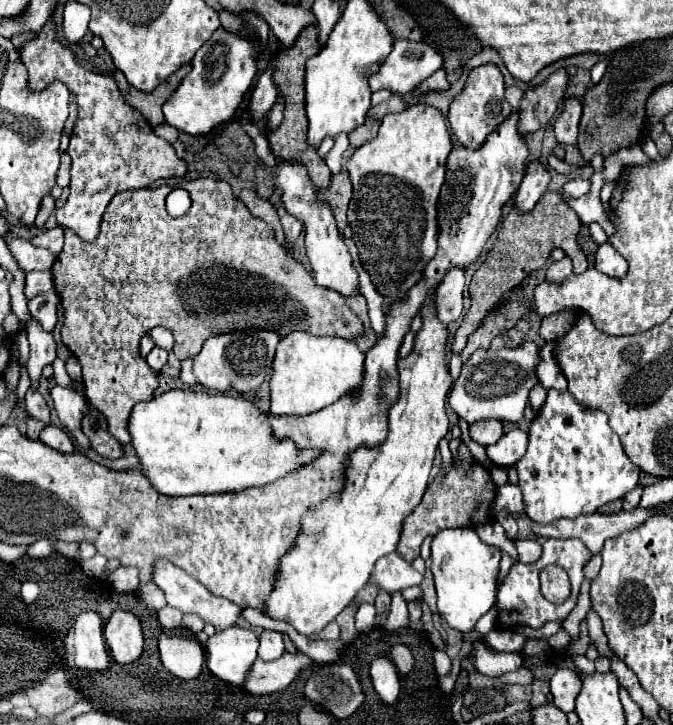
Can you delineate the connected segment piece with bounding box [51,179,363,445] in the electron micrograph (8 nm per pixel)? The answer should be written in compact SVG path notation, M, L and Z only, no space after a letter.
M193 179L193 181L183 181L179 183L181 189L185 189L191 197L191 209L189 213L185 213L183 217L171 217L167 213L167 207L165 207L165 199L167 195L173 191L173 187L169 185L163 185L163 187L157 187L157 189L129 189L129 191L121 191L117 193L105 215L103 215L103 223L101 223L101 231L97 235L95 241L83 241L79 239L73 231L65 231L65 247L63 251L57 255L53 267L51 267L51 273L53 273L53 285L55 285L55 291L59 293L61 297L61 305L63 305L63 311L65 311L65 319L63 319L63 327L61 327L61 339L63 343L71 349L71 353L81 361L83 365L83 384L84 395L87 395L87 401L91 405L95 405L99 411L103 411L105 419L107 421L108 431L111 431L111 435L115 435L123 445L129 445L131 443L131 435L129 435L129 415L131 415L131 409L135 403L139 401L149 401L153 399L153 393L155 389L159 387L159 373L155 371L149 371L149 365L147 361L141 357L139 353L139 343L141 343L141 337L157 327L157 325L163 325L167 329L173 331L175 335L175 355L179 359L187 359L187 357L195 357L205 339L213 337L213 335L221 335L221 333L231 333L231 331L237 331L237 329L247 329L247 327L263 327L263 329L273 329L277 331L279 335L287 335L287 333L293 333L293 331L307 331L311 335L329 335L329 337L343 337L343 339L357 339L363 335L363 323L361 319L349 309L349 305L345 303L345 299L337 293L337 291L331 291L331 289L325 289L325 287L319 287L313 279L313 275L303 267L303 263L295 261L285 249L283 245L275 239L275 233L271 229L269 223L263 223L261 219L255 219L247 207L237 199L233 197L233 191L231 187L225 183L225 181L219 181L219 179Z

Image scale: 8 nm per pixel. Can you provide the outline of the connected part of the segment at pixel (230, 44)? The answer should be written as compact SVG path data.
M241 13L241 17L247 21L249 31L255 33L257 47L255 47L255 41L241 39L239 35L219 27L193 57L193 63L191 63L193 69L185 75L185 79L175 89L175 93L163 103L163 115L167 125L187 135L203 137L213 127L227 123L237 113L243 101L243 95L249 91L253 77L257 75L257 55L265 49L267 33L269 33L267 23L259 19L257 15Z

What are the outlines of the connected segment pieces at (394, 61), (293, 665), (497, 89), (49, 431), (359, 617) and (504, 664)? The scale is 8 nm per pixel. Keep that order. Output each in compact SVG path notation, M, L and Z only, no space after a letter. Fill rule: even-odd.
M397 39L379 73L371 75L369 85L371 91L387 89L395 95L405 95L441 67L443 57L429 43Z
M285 653L275 661L255 659L251 665L251 675L247 675L247 683L243 683L241 689L251 695L269 695L283 691L299 675L299 671L309 665L311 659L303 653Z
M495 63L481 65L473 69L467 77L465 89L455 97L449 109L449 123L453 135L467 147L467 149L479 149L487 135L493 133L507 117L511 115L511 105L505 101L505 87L503 87L503 73Z
M45 425L45 429L41 431L41 437L39 437L45 445L53 447L55 451L59 453L73 453L73 441L69 439L67 431L61 427L61 425Z
M363 603L355 615L355 627L359 633L367 633L373 629L373 619L375 619L375 603Z
M481 641L473 643L473 651L475 651L475 669L483 675L491 675L491 677L499 677L503 673L509 671L517 671L523 663L519 653L501 653L501 651L489 651L487 647L483 647Z

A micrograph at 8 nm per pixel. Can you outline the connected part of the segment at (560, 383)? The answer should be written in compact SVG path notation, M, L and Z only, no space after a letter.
M549 341L541 347L541 355L543 355L543 363L539 363L539 381L543 383L545 389L557 389L557 391L567 391L567 379L563 375L563 371L559 371L559 363L555 363L555 343L557 341Z

